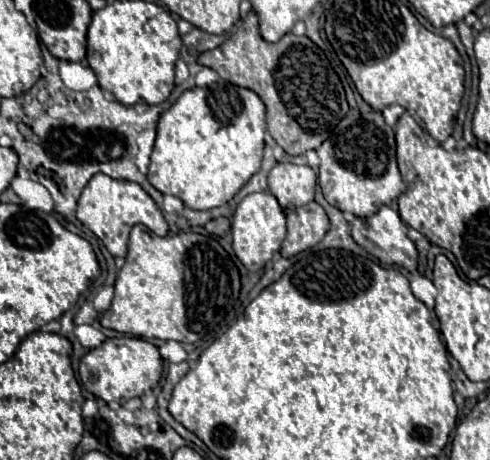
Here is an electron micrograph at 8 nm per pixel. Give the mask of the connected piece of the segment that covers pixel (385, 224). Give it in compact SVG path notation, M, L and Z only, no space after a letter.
M382 206L374 216L356 218L352 222L352 238L356 240L358 246L368 250L382 264L404 266L410 272L416 272L416 268L418 268L418 250L416 250L416 244L408 238L408 226L402 222L400 214L396 210L392 210L390 206Z

